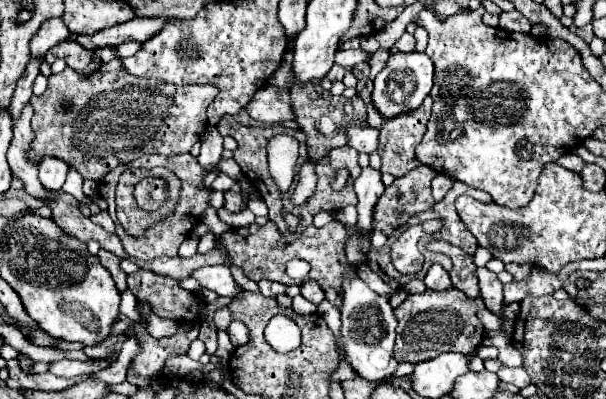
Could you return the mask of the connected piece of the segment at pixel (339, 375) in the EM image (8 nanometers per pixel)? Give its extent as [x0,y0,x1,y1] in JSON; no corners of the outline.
[332,335,360,381]

